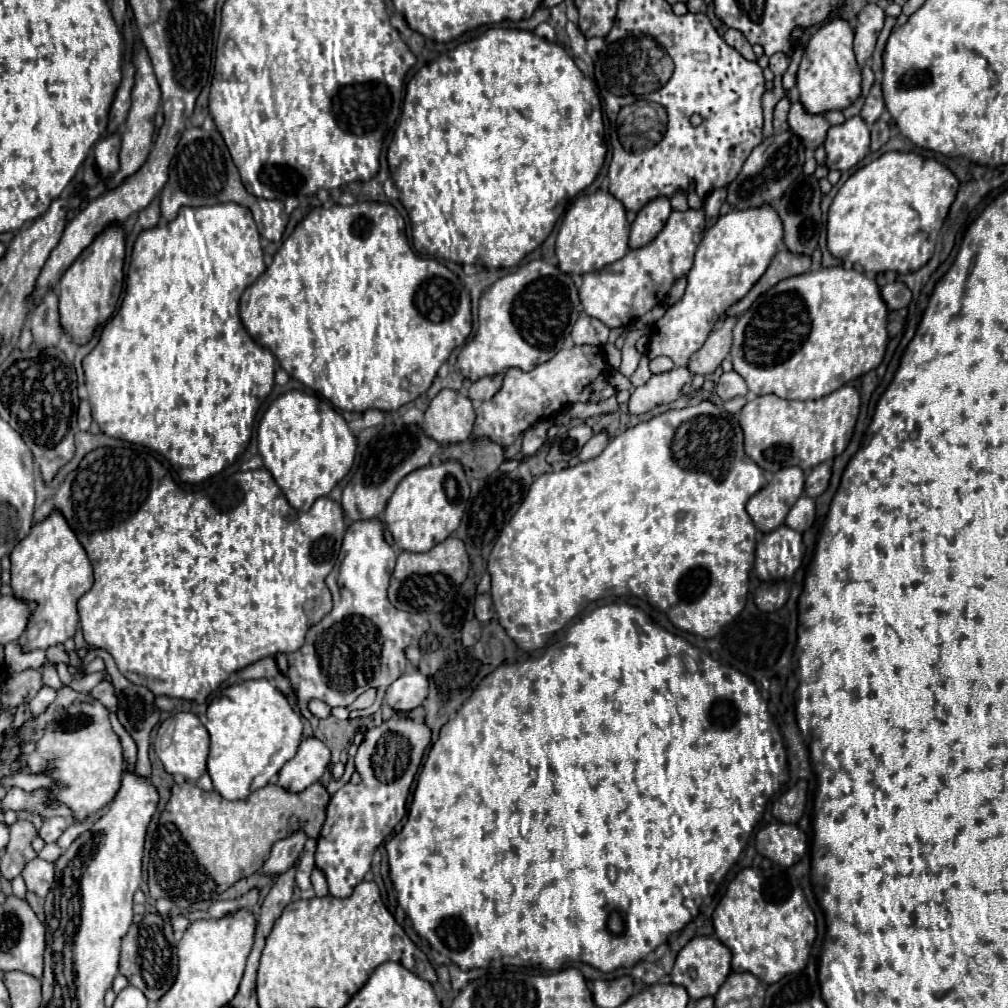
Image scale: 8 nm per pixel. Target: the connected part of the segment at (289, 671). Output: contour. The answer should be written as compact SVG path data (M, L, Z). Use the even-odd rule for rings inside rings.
M365 519L365 521L353 521L345 533L343 539L343 559L339 561L337 569L327 577L327 587L333 593L333 609L327 613L317 625L313 625L307 631L305 643L301 649L285 655L277 655L279 667L283 669L283 675L289 677L291 687L295 691L297 705L303 713L303 717L311 719L311 713L307 709L309 699L321 699L331 707L349 707L363 691L369 687L377 687L377 699L369 709L363 711L351 711L349 717L365 717L373 715L381 709L383 695L387 687L399 679L399 675L405 673L407 659L405 659L405 647L407 645L419 645L421 635L429 629L429 621L423 619L419 613L405 613L395 607L391 607L387 599L387 583L391 579L391 571L395 569L395 551L383 537L385 525L379 519Z

